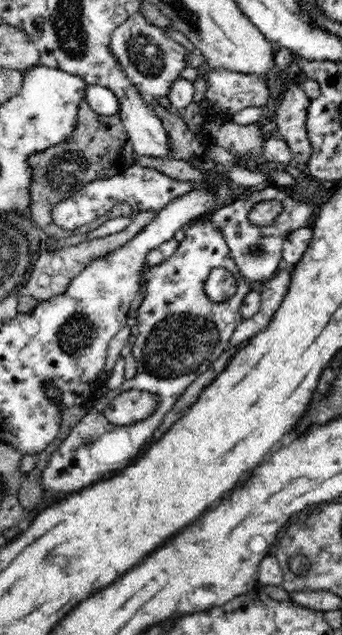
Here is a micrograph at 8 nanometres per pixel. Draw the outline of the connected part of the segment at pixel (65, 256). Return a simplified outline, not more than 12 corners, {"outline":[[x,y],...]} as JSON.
{"outline":[[157,213],[120,233],[41,252],[25,283],[40,303],[66,292],[94,259],[126,246]]}

